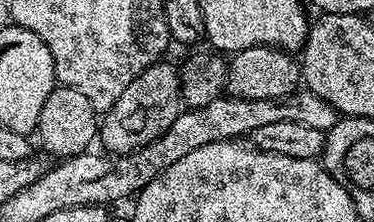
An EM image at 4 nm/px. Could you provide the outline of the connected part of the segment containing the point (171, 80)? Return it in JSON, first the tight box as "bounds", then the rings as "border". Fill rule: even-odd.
{"bounds":[97,62,182,154],"border":[[[155,62],[133,79],[109,112],[100,118],[97,139],[108,154],[127,154],[139,150],[172,126],[173,120],[181,111],[182,97],[178,68],[165,62]]]}

